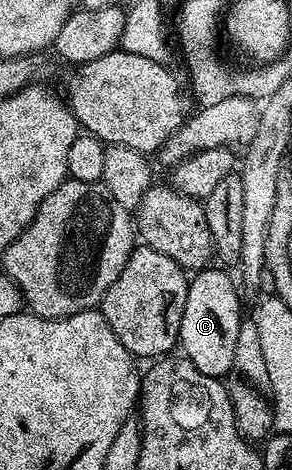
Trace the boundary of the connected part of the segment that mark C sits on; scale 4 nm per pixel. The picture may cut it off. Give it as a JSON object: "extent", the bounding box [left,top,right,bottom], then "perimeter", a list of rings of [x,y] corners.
{"extent":[179,267,243,379],"perimeter":[[[205,267],[192,274],[187,291],[187,307],[183,307],[179,349],[192,365],[203,371],[203,375],[221,379],[232,366],[243,314],[235,281],[233,286],[233,281],[224,273],[224,268],[211,268]]]}

